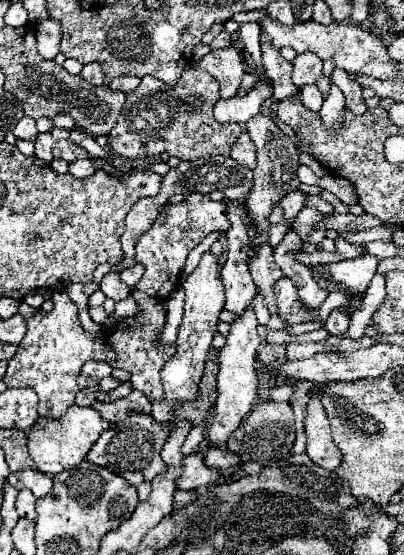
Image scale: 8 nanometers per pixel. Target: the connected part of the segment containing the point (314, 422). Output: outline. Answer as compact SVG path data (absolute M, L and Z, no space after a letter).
M318 395L310 399L304 423L306 423L306 435L308 435L308 447L306 447L308 457L324 469L330 469L330 471L338 469L338 465L342 463L342 453L334 445L330 423Z

